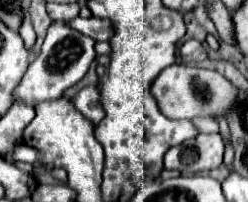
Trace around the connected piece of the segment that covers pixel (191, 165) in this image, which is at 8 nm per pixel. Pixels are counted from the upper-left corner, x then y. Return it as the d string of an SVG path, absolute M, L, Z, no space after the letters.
M198 134L178 146L172 146L164 156L166 170L178 170L182 174L208 172L222 164L224 142L220 134Z

